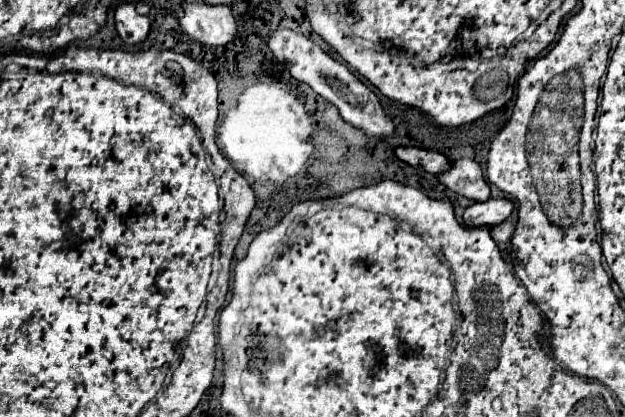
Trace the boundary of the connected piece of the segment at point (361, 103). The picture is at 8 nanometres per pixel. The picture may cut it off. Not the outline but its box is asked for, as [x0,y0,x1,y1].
[268,26,394,136]

